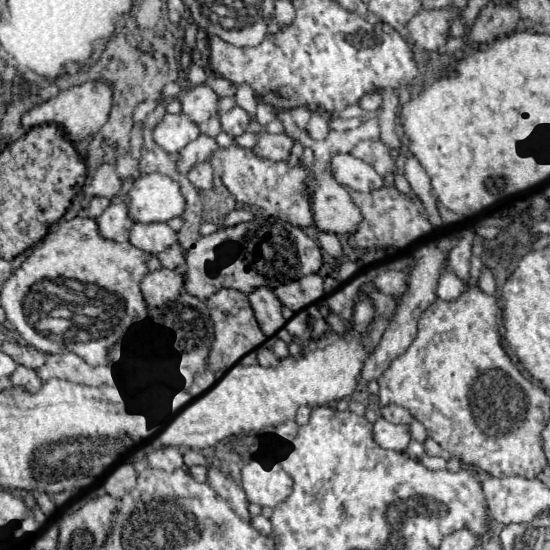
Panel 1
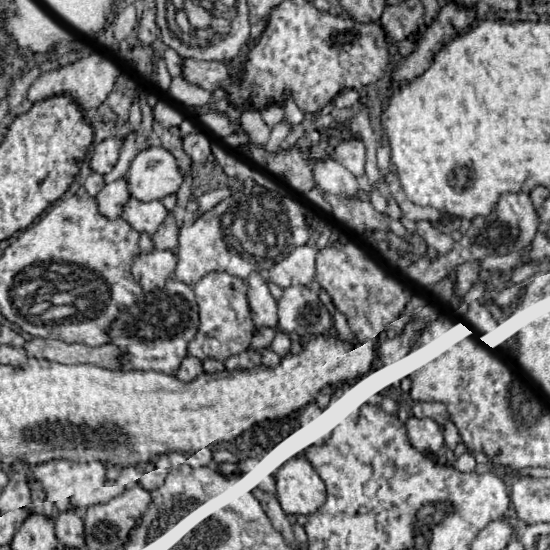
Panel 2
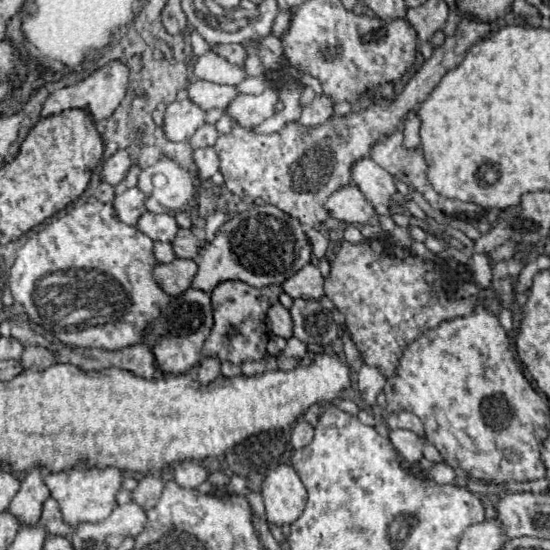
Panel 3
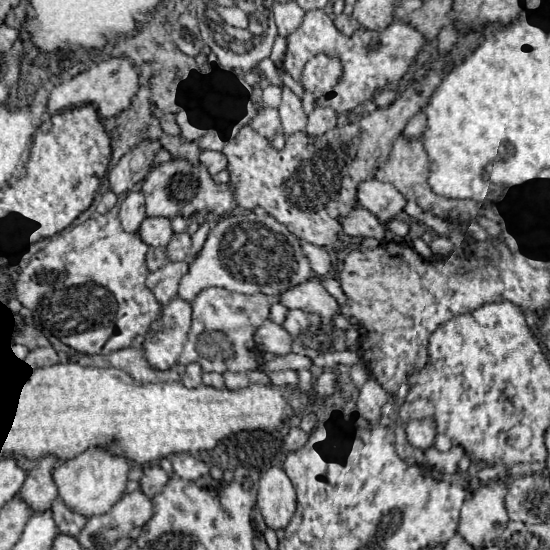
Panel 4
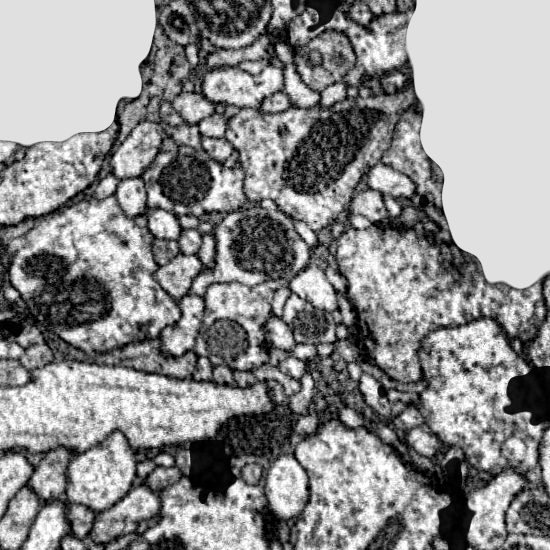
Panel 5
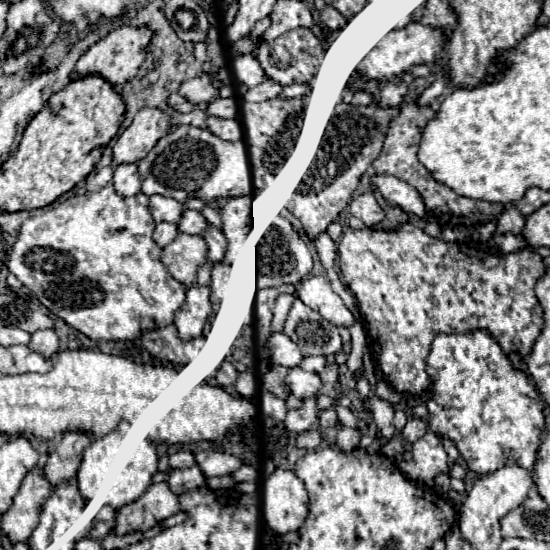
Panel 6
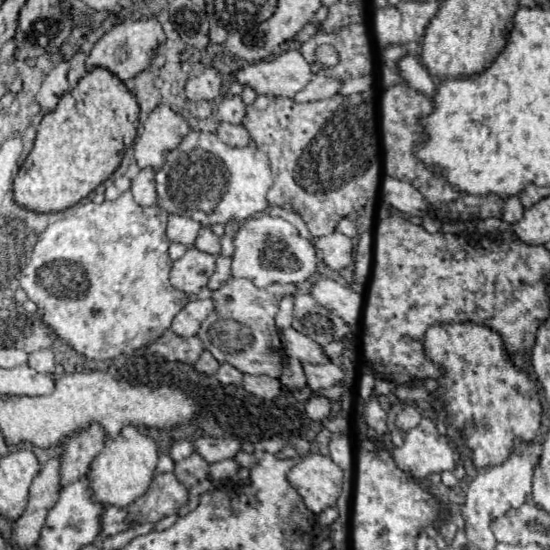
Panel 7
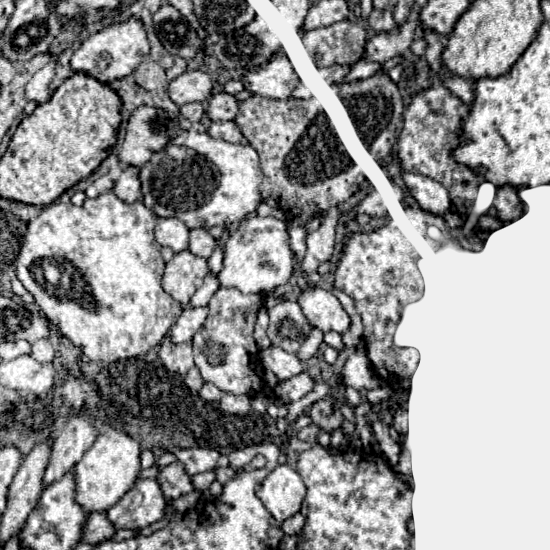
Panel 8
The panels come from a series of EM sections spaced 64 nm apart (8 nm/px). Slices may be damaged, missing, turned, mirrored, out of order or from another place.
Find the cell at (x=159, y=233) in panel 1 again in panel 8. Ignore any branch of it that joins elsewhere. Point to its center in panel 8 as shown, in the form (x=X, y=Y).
(x=169, y=233)

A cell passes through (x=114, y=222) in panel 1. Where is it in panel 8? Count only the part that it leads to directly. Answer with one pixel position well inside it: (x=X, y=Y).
(x=128, y=188)

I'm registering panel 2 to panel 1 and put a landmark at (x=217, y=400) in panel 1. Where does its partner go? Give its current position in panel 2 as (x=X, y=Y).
(x=218, y=406)

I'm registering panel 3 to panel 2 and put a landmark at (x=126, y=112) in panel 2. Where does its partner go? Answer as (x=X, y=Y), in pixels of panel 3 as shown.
(x=130, y=130)

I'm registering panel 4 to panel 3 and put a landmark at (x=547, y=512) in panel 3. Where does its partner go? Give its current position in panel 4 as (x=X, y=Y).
(x=546, y=496)

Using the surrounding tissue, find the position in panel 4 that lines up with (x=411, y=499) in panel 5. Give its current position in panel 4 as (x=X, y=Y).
(x=407, y=494)

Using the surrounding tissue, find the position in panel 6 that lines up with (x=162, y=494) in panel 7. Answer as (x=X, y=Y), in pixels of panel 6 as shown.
(x=162, y=498)

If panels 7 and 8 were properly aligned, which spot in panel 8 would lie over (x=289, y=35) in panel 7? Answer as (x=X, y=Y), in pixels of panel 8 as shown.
(x=272, y=42)

